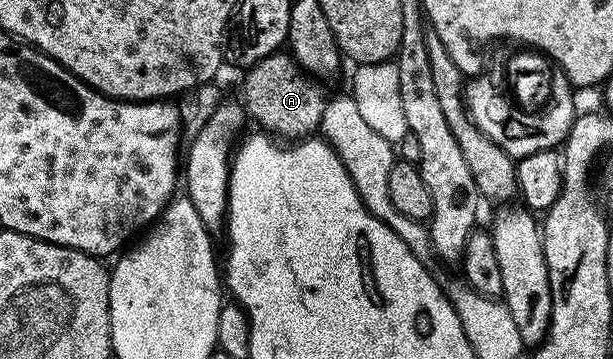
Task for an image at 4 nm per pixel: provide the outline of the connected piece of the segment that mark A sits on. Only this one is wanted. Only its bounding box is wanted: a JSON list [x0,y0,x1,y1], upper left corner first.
[239,50,327,141]

